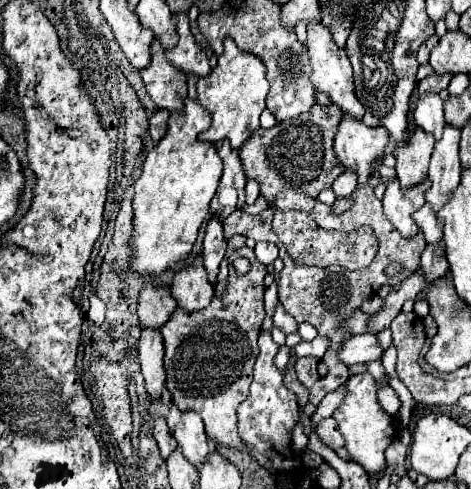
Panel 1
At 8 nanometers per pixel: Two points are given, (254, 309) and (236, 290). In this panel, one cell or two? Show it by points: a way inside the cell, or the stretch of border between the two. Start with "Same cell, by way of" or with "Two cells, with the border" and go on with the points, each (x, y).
Same cell, by way of (241, 302)

